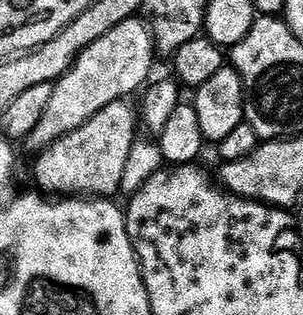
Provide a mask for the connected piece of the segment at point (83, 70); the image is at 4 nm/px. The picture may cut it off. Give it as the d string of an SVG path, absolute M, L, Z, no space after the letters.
M132 17L127 19L127 23L119 23L119 27L107 31L103 39L91 43L91 47L87 47L87 51L83 51L73 61L72 67L53 82L51 100L43 111L43 119L39 119L35 131L31 131L28 144L33 144L34 150L40 151L53 145L63 135L79 131L79 127L83 127L87 119L103 111L103 107L111 107L111 103L132 98L132 93L137 88L140 90L150 80L153 57L155 58L153 31L144 20Z

